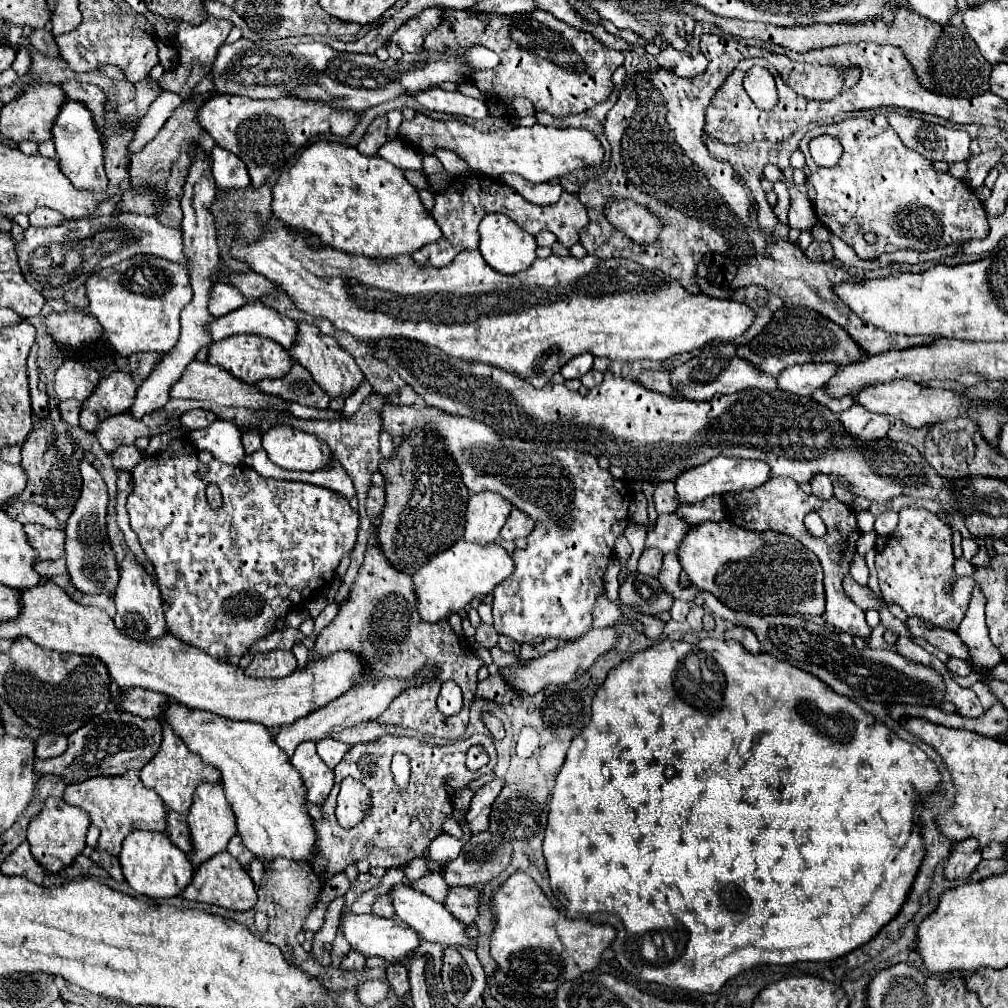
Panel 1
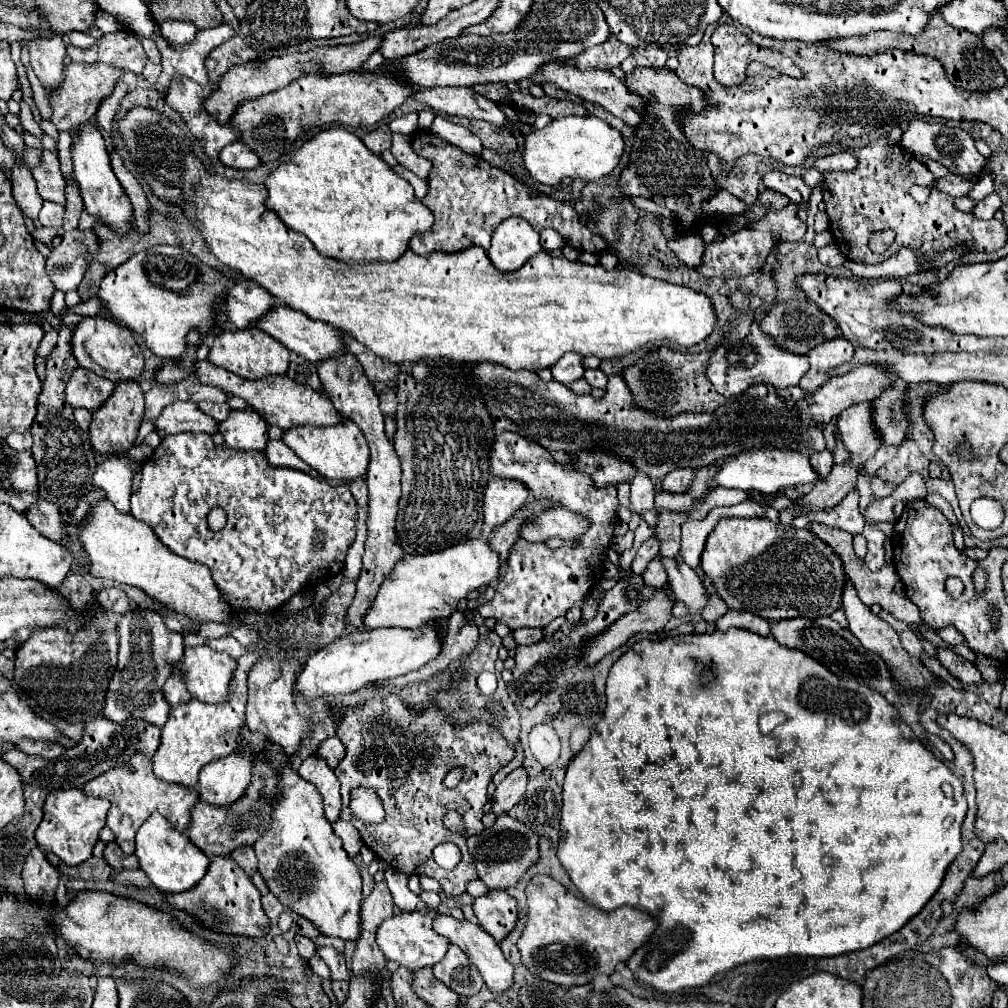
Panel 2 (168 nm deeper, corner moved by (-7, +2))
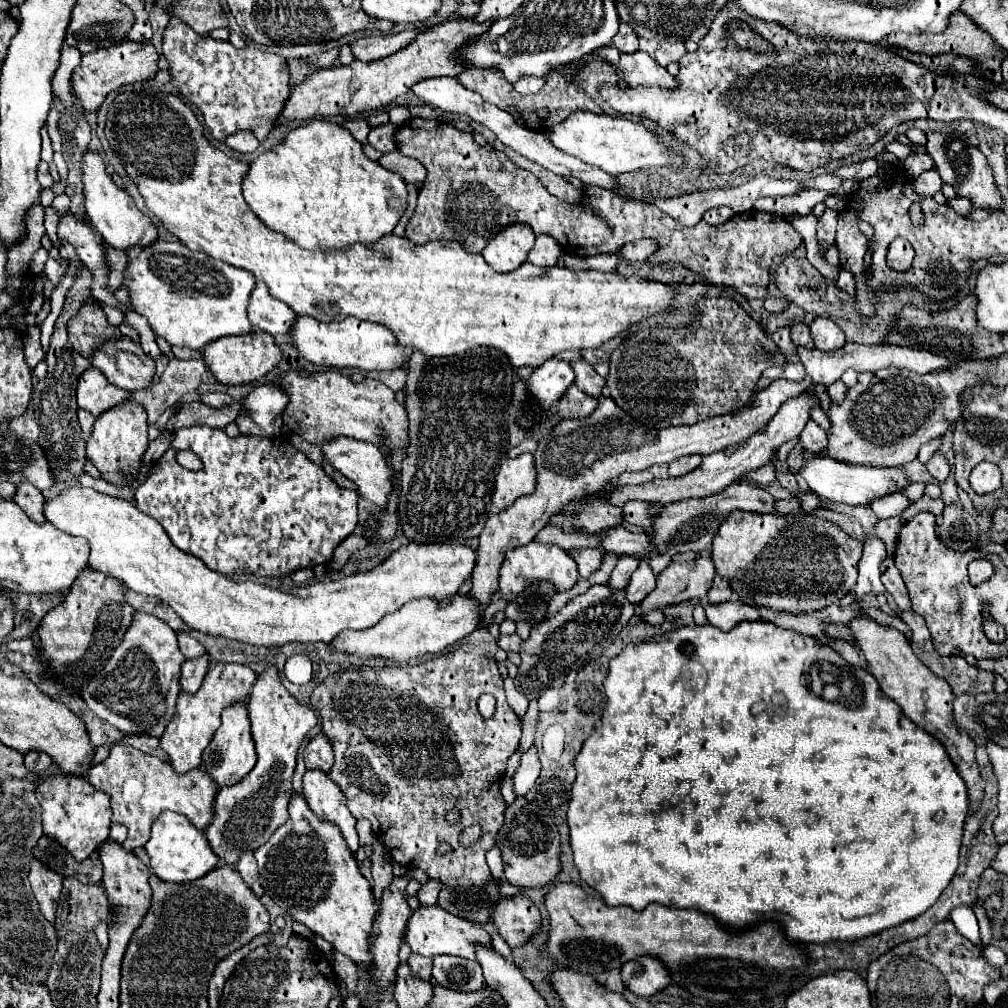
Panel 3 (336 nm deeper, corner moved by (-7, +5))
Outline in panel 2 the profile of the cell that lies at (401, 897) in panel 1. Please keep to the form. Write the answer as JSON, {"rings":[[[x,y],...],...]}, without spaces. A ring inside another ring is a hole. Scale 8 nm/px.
{"rings":[[[437,916],[435,918],[435,932],[439,932],[441,936],[449,938],[453,944],[457,944],[473,962],[473,966],[481,972],[487,988],[493,992],[493,994],[503,994],[507,992],[515,980],[513,980],[513,966],[505,960],[501,948],[497,946],[497,942],[493,940],[491,934],[487,934],[479,924],[471,924],[467,920],[457,920],[453,916]]]}

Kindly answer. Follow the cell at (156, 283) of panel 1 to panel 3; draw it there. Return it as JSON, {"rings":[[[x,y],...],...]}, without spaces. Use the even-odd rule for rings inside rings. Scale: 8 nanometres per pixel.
{"rings":[[[157,241],[149,247],[145,247],[135,261],[127,265],[129,281],[127,291],[131,299],[133,311],[143,315],[149,323],[155,335],[165,339],[171,347],[189,347],[189,349],[203,349],[207,343],[227,337],[227,335],[243,335],[253,331],[249,319],[247,319],[247,303],[249,293],[255,285],[255,277],[247,273],[245,269],[235,269],[231,265],[225,265],[223,261],[215,261],[207,257],[207,253],[191,251],[179,241]]]}

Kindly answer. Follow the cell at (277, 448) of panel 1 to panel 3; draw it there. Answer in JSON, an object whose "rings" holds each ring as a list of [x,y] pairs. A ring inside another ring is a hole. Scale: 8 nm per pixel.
{"rings":[[[341,437],[339,441],[325,441],[321,447],[323,457],[331,463],[335,471],[345,475],[347,479],[355,481],[359,487],[359,493],[367,499],[371,499],[375,505],[385,507],[387,503],[387,493],[391,491],[391,469],[387,467],[383,453],[379,447],[367,443],[367,441],[351,441],[351,437]]]}

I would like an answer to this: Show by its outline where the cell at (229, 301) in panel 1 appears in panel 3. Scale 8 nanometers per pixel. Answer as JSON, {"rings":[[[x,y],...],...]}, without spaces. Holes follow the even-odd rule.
{"rings":[[[263,281],[255,283],[255,289],[251,291],[249,297],[247,313],[255,329],[261,329],[271,335],[279,335],[279,333],[287,335],[295,321],[295,313],[291,313],[291,309],[283,305],[283,301],[275,301],[269,295],[267,285],[263,285]]]}

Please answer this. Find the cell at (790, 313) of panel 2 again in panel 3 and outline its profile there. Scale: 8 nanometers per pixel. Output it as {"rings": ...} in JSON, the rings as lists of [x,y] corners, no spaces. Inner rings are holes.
{"rings":[[[791,321],[791,339],[793,339],[793,343],[799,345],[799,347],[814,348],[809,325],[805,325],[803,321]]]}

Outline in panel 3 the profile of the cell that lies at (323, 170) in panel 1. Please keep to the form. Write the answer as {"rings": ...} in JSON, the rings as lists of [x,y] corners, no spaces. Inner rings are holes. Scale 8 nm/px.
{"rings":[[[315,119],[311,123],[307,123],[305,127],[297,127],[293,131],[287,133],[285,141],[281,145],[277,145],[273,151],[265,151],[261,153],[249,167],[249,173],[245,175],[243,179],[243,197],[247,201],[247,205],[251,207],[251,211],[267,225],[271,227],[273,231],[279,231],[283,233],[285,237],[289,237],[291,241],[295,241],[299,247],[303,249],[311,249],[311,251],[335,251],[335,249],[351,249],[351,245],[355,243],[361,243],[361,245],[367,245],[367,247],[373,247],[381,237],[385,235],[391,235],[393,229],[397,227],[399,219],[403,217],[403,213],[407,211],[407,187],[405,187],[405,181],[397,175],[397,173],[389,173],[389,169],[381,167],[377,161],[371,161],[365,153],[363,153],[363,147],[359,141],[353,139],[353,135],[337,125],[337,123],[331,123],[331,121],[325,121],[325,119]]]}

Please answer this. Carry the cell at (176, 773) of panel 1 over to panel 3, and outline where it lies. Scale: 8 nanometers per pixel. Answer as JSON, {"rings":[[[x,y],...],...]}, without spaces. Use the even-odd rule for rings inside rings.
{"rings":[[[215,663],[215,665],[211,665],[211,669],[205,675],[205,681],[197,693],[193,693],[193,695],[179,693],[175,715],[159,739],[161,749],[169,755],[171,767],[175,769],[175,773],[183,775],[183,773],[189,773],[201,765],[201,755],[221,725],[223,709],[227,709],[239,701],[245,701],[249,697],[255,681],[257,681],[257,675],[247,665]]]}

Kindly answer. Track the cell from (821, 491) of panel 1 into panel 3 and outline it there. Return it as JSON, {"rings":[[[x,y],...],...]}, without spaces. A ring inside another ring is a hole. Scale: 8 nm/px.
{"rings":[[[809,421],[799,435],[799,445],[807,453],[821,453],[827,449],[827,433],[815,421]]]}

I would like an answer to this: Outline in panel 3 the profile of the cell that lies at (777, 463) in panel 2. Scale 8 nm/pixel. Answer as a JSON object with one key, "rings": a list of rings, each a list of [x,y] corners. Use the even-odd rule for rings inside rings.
{"rings":[[[803,453],[801,457],[801,469],[799,475],[807,481],[809,489],[815,491],[819,497],[825,497],[829,501],[847,503],[847,505],[867,505],[871,499],[903,491],[907,487],[905,473],[901,469],[889,467],[865,467],[865,465],[847,465],[847,461],[835,461],[831,457],[817,457],[811,453]]]}

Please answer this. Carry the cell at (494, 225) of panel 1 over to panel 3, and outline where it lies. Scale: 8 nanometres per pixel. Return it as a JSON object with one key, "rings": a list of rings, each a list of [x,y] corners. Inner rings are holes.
{"rings":[[[525,223],[507,225],[501,229],[483,249],[485,261],[499,273],[509,273],[521,267],[527,261],[527,253],[531,251],[535,241],[535,233]]]}

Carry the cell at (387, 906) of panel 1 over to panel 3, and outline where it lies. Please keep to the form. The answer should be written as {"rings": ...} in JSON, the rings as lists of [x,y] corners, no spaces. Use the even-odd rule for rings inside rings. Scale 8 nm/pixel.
{"rings":[[[429,879],[425,885],[421,885],[421,889],[417,891],[417,899],[421,905],[435,905],[437,901],[437,895],[441,891],[441,881],[437,879]]]}

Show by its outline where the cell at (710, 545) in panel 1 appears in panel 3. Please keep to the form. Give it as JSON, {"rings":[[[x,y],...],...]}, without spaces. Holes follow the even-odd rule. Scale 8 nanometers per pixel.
{"rings":[[[731,513],[713,537],[711,557],[715,573],[723,577],[737,597],[747,597],[755,605],[783,611],[783,613],[811,613],[821,611],[827,605],[839,603],[841,597],[853,591],[857,581],[857,561],[861,559],[861,543],[841,531],[835,523],[817,515],[763,515],[763,513]]]}

